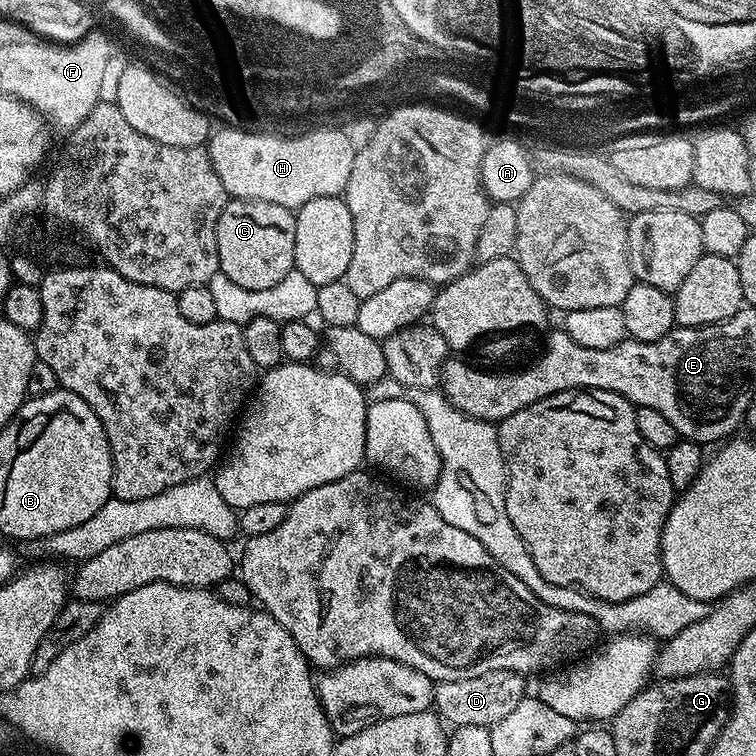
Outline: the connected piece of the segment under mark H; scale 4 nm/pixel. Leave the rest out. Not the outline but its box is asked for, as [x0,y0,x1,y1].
[207,126,356,210]

